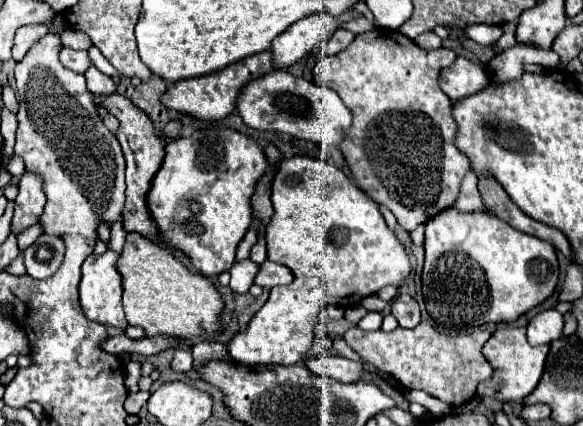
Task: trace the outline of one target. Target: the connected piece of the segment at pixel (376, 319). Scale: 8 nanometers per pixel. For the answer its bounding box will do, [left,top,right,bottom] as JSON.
[358,311,382,331]

